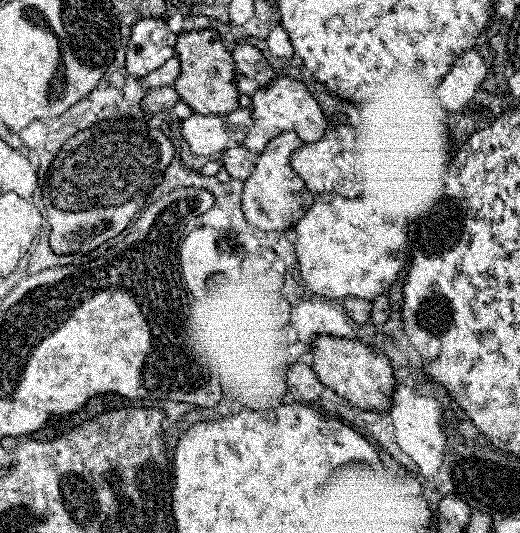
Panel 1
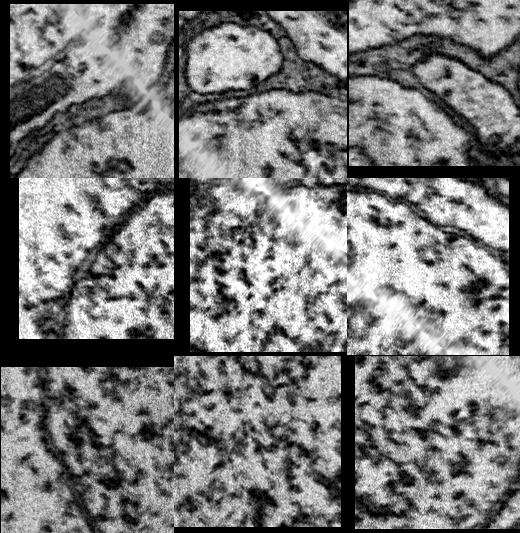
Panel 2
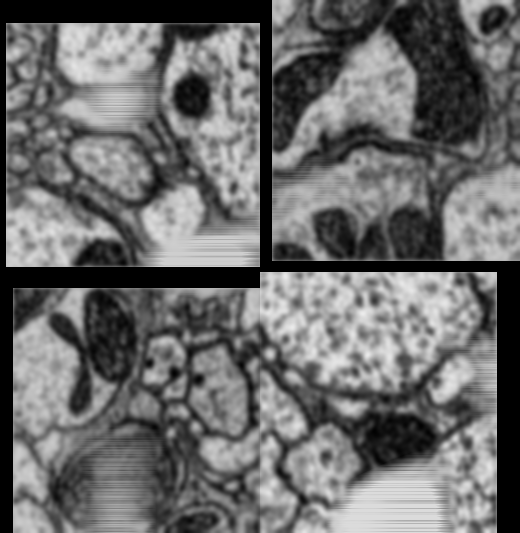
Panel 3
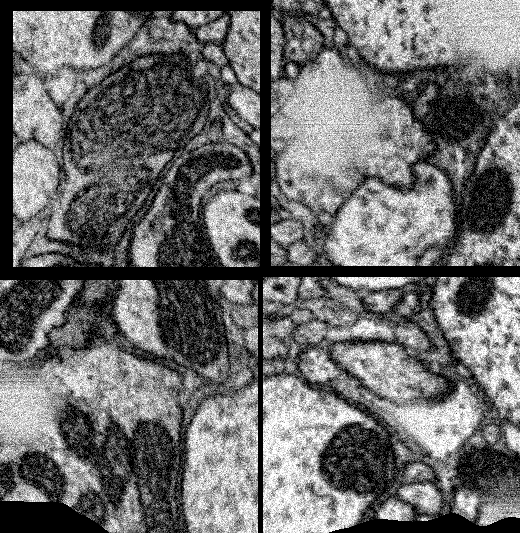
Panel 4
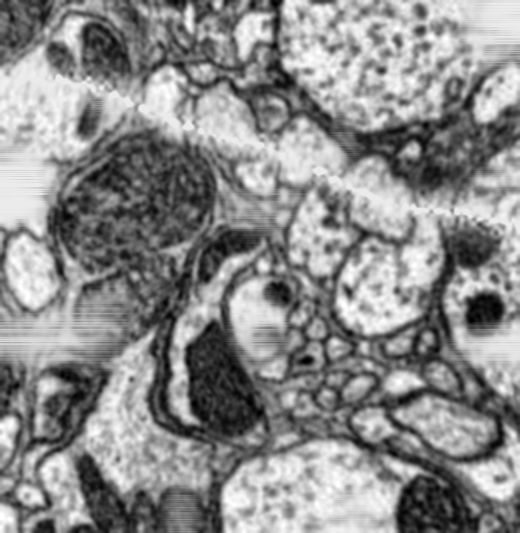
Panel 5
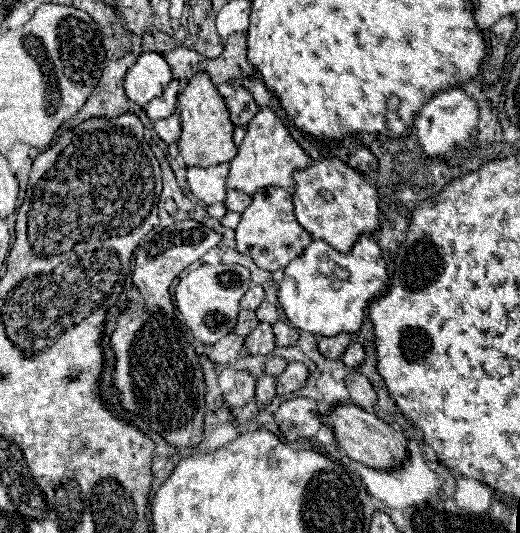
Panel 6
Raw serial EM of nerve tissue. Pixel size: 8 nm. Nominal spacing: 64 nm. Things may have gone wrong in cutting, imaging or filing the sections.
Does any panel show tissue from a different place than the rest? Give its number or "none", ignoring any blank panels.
2

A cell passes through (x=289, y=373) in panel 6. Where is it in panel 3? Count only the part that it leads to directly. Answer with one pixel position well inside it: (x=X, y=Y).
(x=43, y=140)

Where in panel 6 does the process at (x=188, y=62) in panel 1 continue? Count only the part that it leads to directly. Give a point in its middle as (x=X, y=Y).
(x=206, y=136)

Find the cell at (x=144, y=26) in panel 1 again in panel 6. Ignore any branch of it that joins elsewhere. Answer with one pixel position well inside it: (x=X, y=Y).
(x=149, y=77)

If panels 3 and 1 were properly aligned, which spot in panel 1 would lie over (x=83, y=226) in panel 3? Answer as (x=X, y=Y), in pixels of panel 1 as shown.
(x=339, y=443)

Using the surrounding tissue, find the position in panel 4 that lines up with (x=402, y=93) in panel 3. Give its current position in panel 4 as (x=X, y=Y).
(x=139, y=307)

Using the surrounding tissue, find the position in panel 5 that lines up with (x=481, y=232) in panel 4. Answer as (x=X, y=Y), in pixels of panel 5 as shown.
(x=468, y=270)

